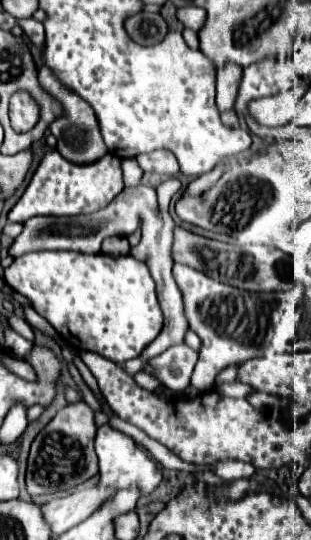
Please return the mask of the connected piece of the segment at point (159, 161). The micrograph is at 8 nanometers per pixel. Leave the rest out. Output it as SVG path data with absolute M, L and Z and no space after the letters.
M154 151L136 157L140 169L144 173L160 173L160 175L176 175L180 171L178 161L168 151Z

